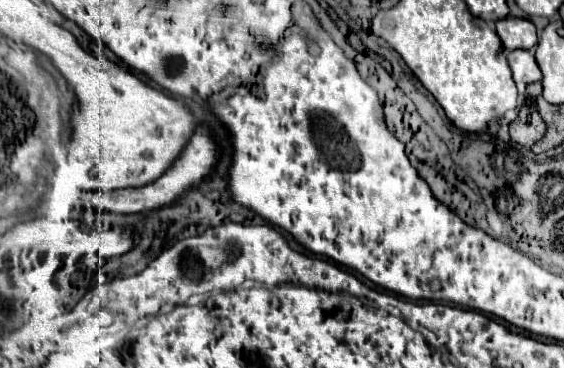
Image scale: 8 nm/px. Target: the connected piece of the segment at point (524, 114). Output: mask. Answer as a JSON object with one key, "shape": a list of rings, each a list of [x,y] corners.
{"shape":[[[524,106],[518,112],[518,118],[510,124],[512,140],[532,148],[544,136],[544,122],[534,106]]]}

